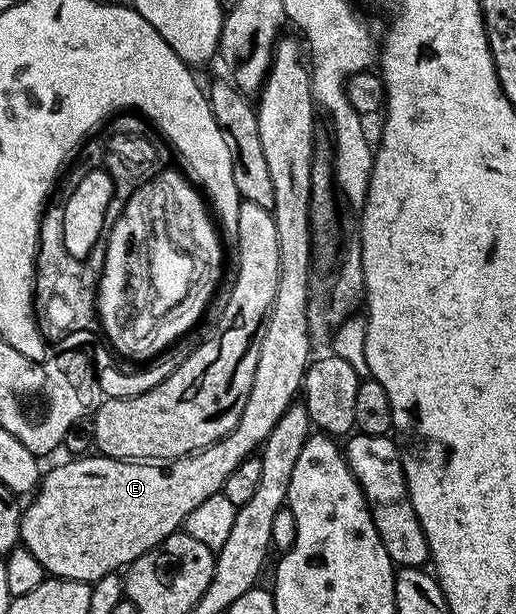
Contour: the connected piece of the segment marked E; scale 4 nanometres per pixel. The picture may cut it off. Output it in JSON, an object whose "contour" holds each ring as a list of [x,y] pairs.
{"contour":[[[283,37],[276,43],[275,51],[271,55],[271,67],[267,70],[267,79],[257,95],[262,152],[265,153],[266,168],[269,169],[270,180],[273,181],[273,205],[269,210],[273,217],[273,225],[277,225],[277,294],[273,297],[273,305],[268,310],[263,325],[261,353],[257,353],[257,373],[253,373],[253,385],[249,389],[245,409],[229,434],[193,455],[181,455],[177,459],[162,463],[108,459],[102,453],[91,453],[86,457],[72,457],[65,465],[50,468],[40,478],[38,488],[30,500],[32,503],[28,502],[24,506],[21,517],[22,546],[27,547],[29,553],[37,557],[37,561],[41,561],[48,576],[93,584],[101,577],[122,572],[130,567],[133,561],[137,561],[137,557],[149,553],[149,549],[165,541],[165,537],[176,534],[182,528],[185,517],[189,517],[189,513],[193,513],[193,509],[197,509],[201,501],[220,494],[229,473],[233,473],[233,469],[237,469],[241,461],[245,461],[262,448],[269,433],[273,433],[273,425],[281,421],[281,413],[285,413],[285,409],[289,409],[289,405],[296,402],[300,394],[305,373],[313,362],[313,344],[309,333],[309,313],[313,309],[309,193],[313,157],[317,146],[317,104],[311,95],[311,72],[305,62],[300,40],[295,39]]]}

